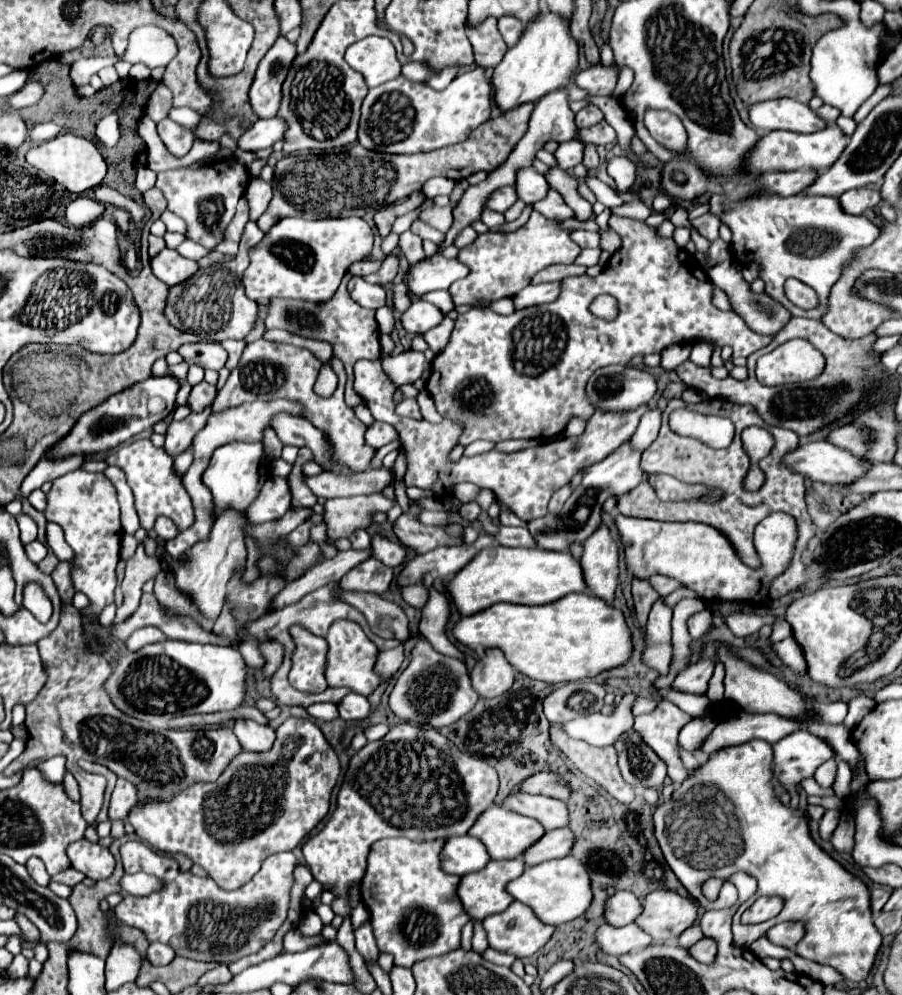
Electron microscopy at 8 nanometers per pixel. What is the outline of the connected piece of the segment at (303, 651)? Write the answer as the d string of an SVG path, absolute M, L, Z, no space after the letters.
M295 625L291 635L297 643L293 653L293 669L289 673L289 681L299 691L321 693L327 689L325 681L325 665L327 665L327 641L315 637L307 629Z

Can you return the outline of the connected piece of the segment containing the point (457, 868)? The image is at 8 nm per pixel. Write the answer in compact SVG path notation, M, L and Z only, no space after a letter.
M471 835L449 839L439 853L441 869L449 875L459 875L459 877L483 869L489 863L489 859L491 857L487 855L485 845Z

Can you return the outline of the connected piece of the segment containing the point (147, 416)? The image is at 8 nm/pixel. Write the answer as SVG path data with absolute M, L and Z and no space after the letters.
M173 375L149 377L149 379L133 385L131 389L123 389L121 393L115 393L113 397L105 399L101 405L85 411L77 419L73 429L47 451L47 457L63 459L63 457L71 457L71 455L91 457L97 453L107 453L107 451L119 447L121 443L125 443L127 439L131 439L133 435L137 435L145 429L151 429L155 423L159 423L173 411L177 387L179 387L177 383L179 381L173 379Z

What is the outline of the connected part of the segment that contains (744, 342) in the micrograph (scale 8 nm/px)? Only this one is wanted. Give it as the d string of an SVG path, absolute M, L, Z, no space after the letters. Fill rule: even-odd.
M619 215L609 217L609 229L619 233L621 249L611 255L597 279L589 279L587 275L567 277L563 279L563 289L557 301L525 307L511 315L499 315L489 309L471 309L457 317L447 347L437 353L431 363L427 391L441 417L463 425L459 445L467 447L477 439L497 443L503 439L539 439L541 435L543 439L551 439L559 435L571 415L583 419L593 415L593 407L585 397L585 383L593 371L607 365L627 365L635 355L661 353L667 345L693 343L699 337L711 339L719 347L731 345L733 357L749 357L771 343L773 337L753 333L733 311L719 311L713 307L711 279L697 257L679 249L673 239L657 235L657 231L643 221ZM601 293L611 293L619 301L619 317L611 323L589 313L591 301Z

